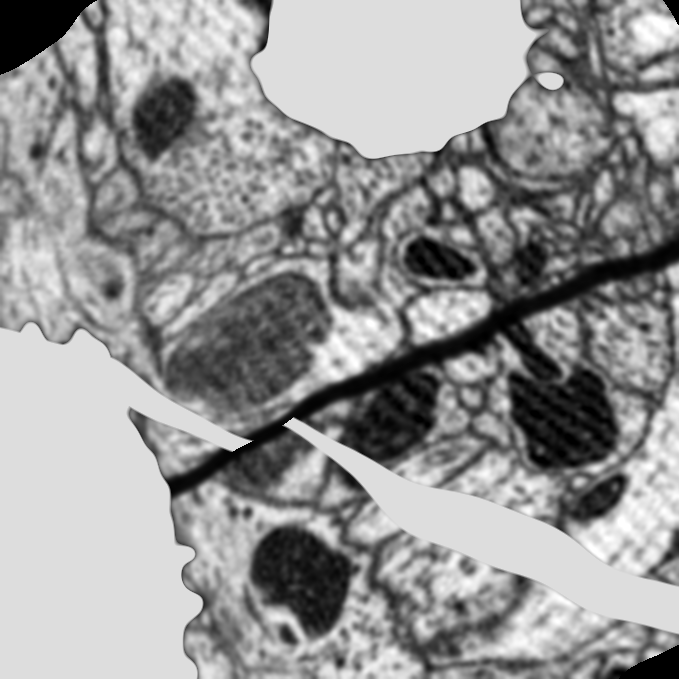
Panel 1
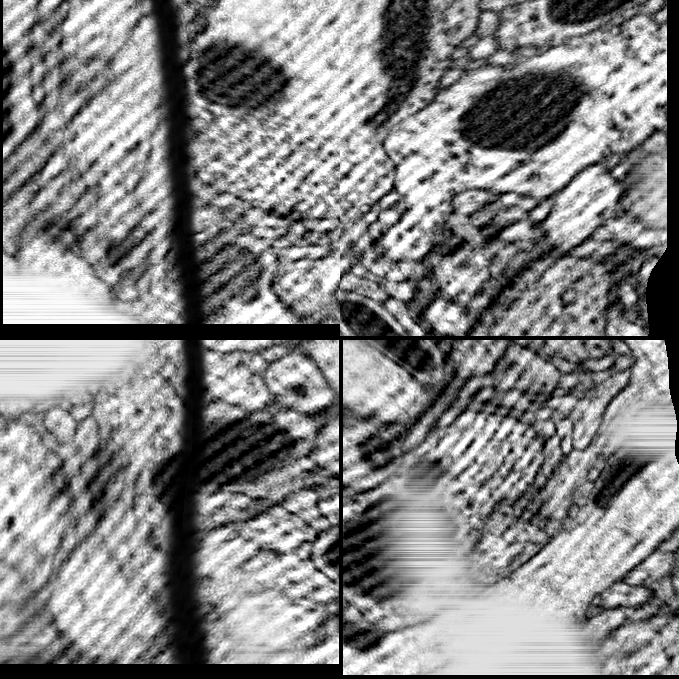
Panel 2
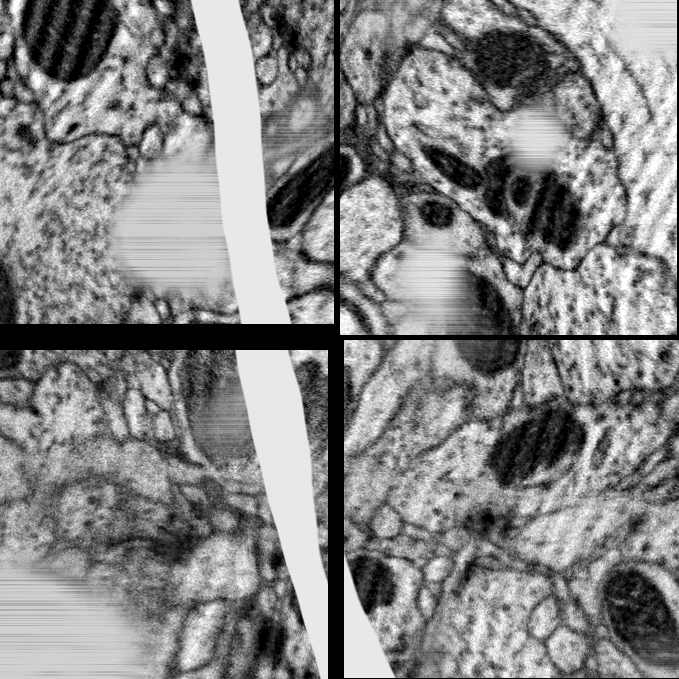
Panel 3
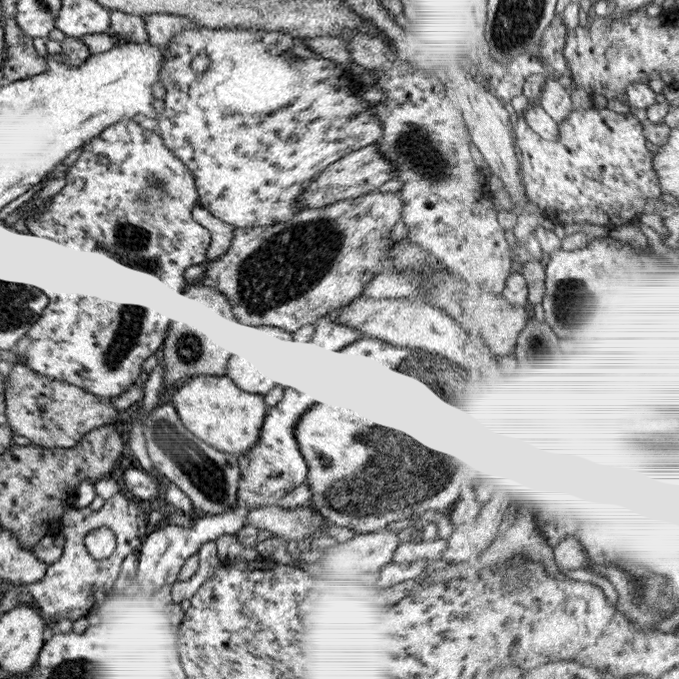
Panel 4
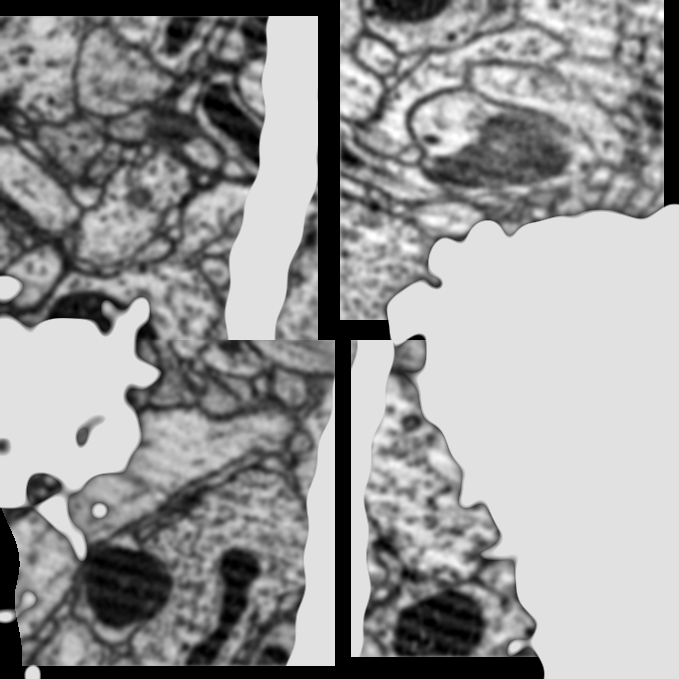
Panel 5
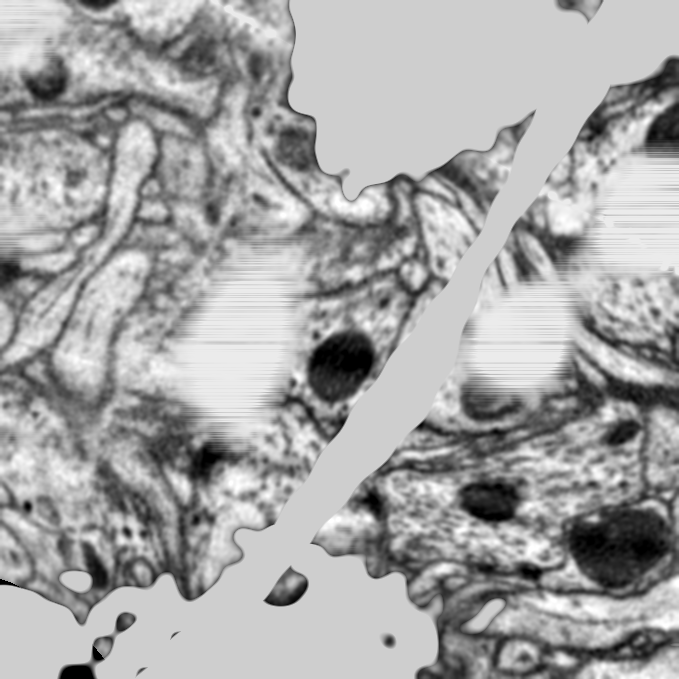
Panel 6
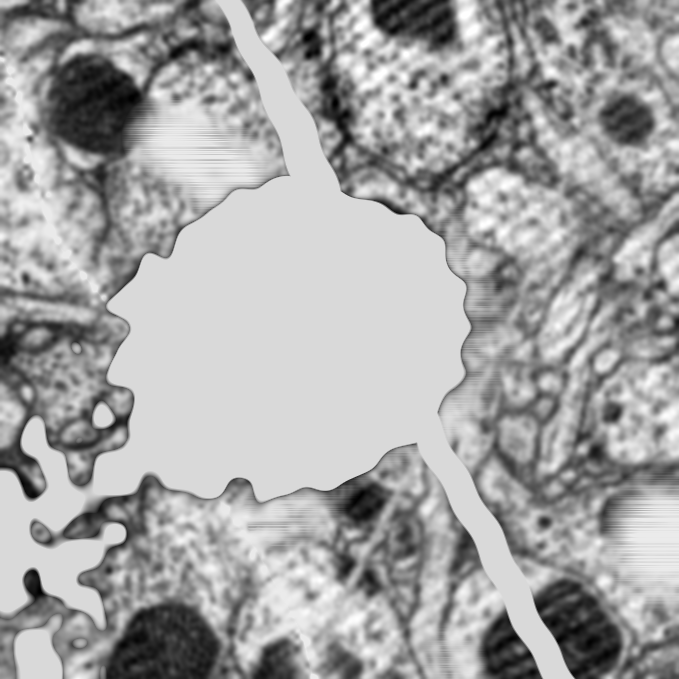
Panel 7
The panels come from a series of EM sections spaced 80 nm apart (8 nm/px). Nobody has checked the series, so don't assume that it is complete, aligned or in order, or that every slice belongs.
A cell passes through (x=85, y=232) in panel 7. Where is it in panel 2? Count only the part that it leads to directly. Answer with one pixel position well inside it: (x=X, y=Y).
(x=528, y=373)

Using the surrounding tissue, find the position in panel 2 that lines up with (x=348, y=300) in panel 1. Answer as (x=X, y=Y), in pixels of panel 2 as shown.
(x=289, y=290)

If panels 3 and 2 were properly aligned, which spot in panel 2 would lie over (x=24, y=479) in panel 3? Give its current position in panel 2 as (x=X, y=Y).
(x=149, y=79)

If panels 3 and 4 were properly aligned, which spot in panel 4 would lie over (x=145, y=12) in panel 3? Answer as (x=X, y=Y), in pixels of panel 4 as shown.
(x=62, y=636)

